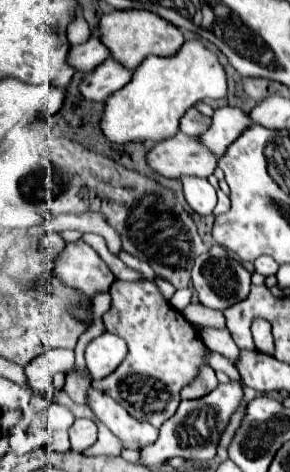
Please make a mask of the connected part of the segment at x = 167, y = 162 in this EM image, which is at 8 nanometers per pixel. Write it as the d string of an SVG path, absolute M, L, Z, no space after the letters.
M177 133L161 143L157 143L149 155L149 165L169 179L179 179L183 175L209 177L217 169L219 157L209 151L197 137Z

